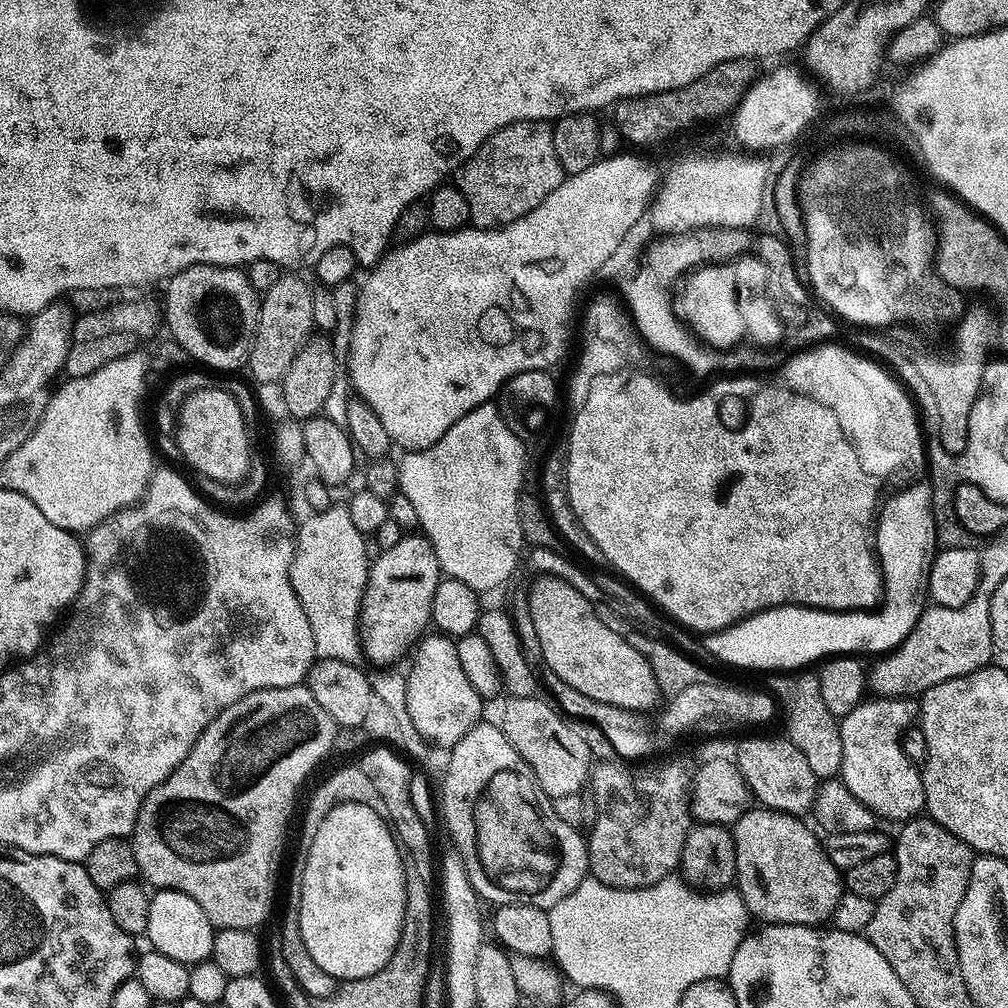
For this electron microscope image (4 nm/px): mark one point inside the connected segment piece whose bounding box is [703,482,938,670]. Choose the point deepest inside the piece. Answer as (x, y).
(793, 637)

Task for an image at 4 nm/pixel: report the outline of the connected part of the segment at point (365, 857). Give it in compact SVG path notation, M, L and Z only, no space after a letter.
M337 804L334 810L330 810L330 814L326 814L326 818L323 818L321 826L318 827L313 845L310 846L309 856L306 858L305 872L301 878L300 925L302 926L302 938L306 941L306 950L310 950L314 962L318 962L318 966L322 966L322 970L326 970L326 974L330 974L337 982L367 980L370 974L382 970L382 966L390 962L398 946L404 914L404 871L400 861L400 852L396 849L393 829L370 806Z

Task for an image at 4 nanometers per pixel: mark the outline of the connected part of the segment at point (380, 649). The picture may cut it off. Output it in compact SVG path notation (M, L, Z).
M406 534L400 539L394 546L390 546L390 550L385 552L380 552L377 555L377 560L374 559L371 561L370 567L368 569L368 581L364 587L364 597L360 603L360 646L363 652L363 655L366 657L366 660L369 660L370 663L376 664L372 666L396 666L396 663L400 659L407 657L409 655L410 649L425 635L426 629L424 627L429 627L430 621L432 619L432 603L434 602L434 590L437 586L440 585L442 579L442 573L440 570L440 563L438 558L434 554L432 549L432 544L429 542L427 536L423 534Z

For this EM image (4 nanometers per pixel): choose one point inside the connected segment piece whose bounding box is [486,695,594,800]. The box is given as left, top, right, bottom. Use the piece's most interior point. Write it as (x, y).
(545, 738)

